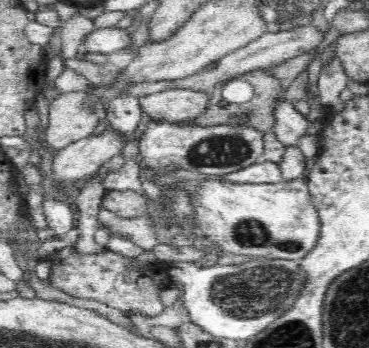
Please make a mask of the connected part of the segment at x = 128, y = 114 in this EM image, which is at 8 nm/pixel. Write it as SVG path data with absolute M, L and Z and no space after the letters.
M120 94L106 109L108 128L124 135L126 143L134 140L140 121L140 103L130 94Z

